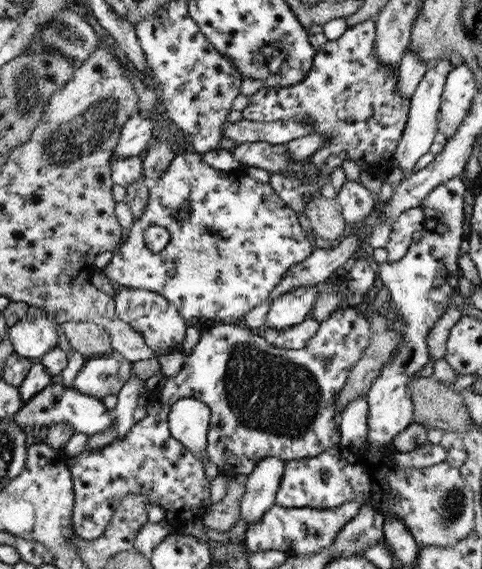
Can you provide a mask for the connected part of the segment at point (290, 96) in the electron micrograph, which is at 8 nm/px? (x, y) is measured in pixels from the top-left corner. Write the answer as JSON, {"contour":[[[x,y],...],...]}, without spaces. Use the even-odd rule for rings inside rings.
{"contour":[[[372,16],[364,22],[349,26],[337,40],[327,40],[320,50],[315,53],[314,63],[309,74],[304,81],[288,88],[266,88],[256,91],[252,95],[252,101],[242,111],[243,118],[249,121],[274,122],[278,120],[288,120],[297,116],[308,116],[310,122],[314,122],[313,134],[326,134],[330,141],[328,145],[320,147],[316,153],[309,156],[312,166],[318,170],[318,177],[312,183],[304,183],[302,179],[298,181],[298,175],[294,173],[272,174],[270,184],[272,190],[280,196],[287,206],[294,213],[305,213],[306,200],[310,196],[323,194],[331,182],[332,170],[342,168],[344,160],[352,160],[354,164],[360,166],[360,170],[371,170],[372,166],[384,160],[394,160],[396,146],[402,136],[402,130],[406,126],[408,114],[410,112],[411,97],[402,97],[398,93],[397,71],[383,64],[376,57],[376,18]]]}

